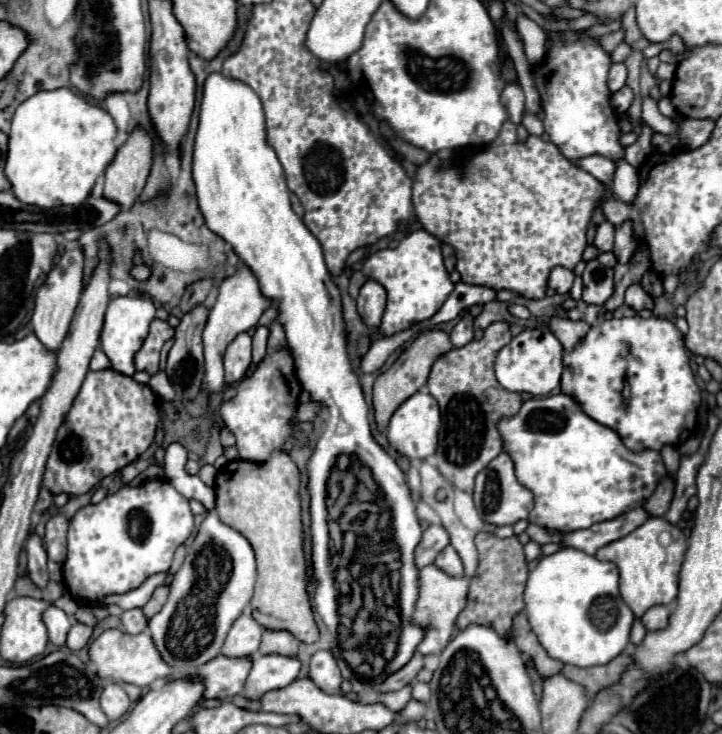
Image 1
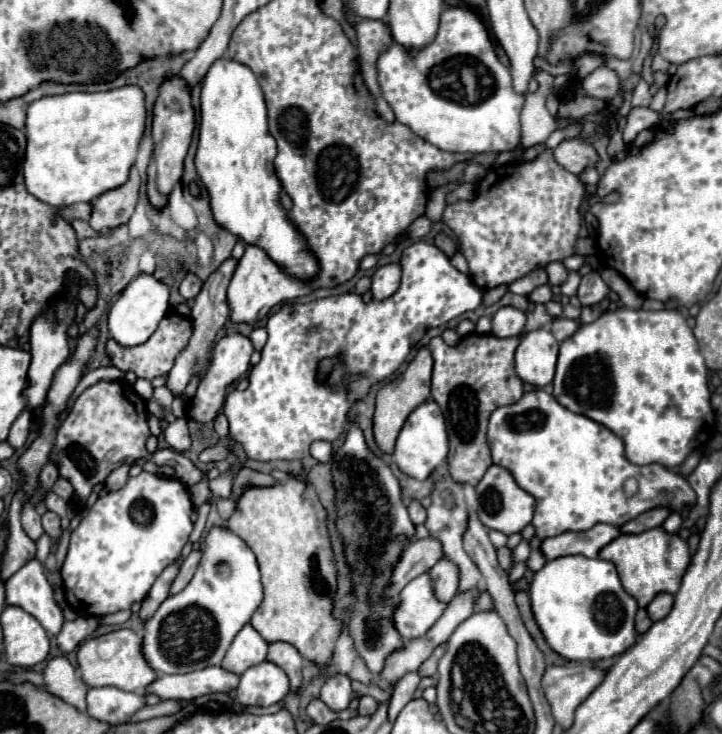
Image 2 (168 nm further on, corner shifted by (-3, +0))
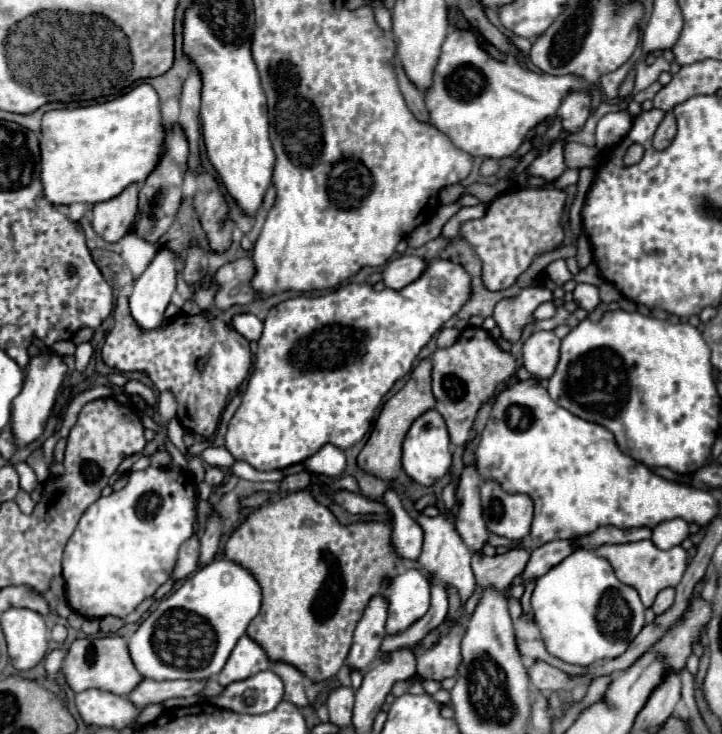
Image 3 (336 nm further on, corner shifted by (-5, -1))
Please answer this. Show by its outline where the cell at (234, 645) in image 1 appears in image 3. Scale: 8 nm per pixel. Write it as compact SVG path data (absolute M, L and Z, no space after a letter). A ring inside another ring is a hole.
M241 636L241 640L237 642L237 648L233 648L233 656L229 656L229 664L225 664L217 680L219 684L229 686L231 682L245 680L261 670L267 670L269 666L271 666L271 660L265 654L265 650L249 636Z

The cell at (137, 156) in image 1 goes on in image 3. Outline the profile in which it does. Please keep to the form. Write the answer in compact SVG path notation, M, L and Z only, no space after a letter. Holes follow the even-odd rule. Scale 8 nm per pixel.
M137 184L127 186L119 196L99 202L93 206L93 230L107 242L117 242L123 238L137 214Z

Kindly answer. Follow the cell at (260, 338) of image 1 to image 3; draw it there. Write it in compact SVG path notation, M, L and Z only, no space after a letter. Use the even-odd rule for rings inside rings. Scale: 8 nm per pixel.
M239 314L233 318L233 328L249 342L257 342L263 334L263 322L253 314Z

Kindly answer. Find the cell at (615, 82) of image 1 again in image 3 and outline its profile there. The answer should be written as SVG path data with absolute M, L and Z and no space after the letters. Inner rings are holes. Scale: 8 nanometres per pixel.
M571 92L559 106L557 116L567 132L577 132L591 114L591 96L587 92Z

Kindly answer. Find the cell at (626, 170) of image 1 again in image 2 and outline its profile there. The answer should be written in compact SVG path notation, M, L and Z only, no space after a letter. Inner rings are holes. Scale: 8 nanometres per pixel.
M633 107L627 115L627 123L625 123L625 129L623 129L625 143L633 141L639 131L657 125L659 119L661 119L661 115L657 111L651 111L649 107Z

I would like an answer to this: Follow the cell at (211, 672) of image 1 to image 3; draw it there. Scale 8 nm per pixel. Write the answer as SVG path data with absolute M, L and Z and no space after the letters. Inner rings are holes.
M145 678L131 694L129 700L133 704L149 706L149 704L161 704L169 698L189 698L203 692L207 680L149 680Z

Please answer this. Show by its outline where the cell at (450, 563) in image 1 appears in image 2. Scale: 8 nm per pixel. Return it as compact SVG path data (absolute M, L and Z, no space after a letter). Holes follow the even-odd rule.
M441 559L431 567L429 571L431 581L433 581L433 591L435 597L443 603L449 603L457 595L457 585L459 585L459 571L449 559Z

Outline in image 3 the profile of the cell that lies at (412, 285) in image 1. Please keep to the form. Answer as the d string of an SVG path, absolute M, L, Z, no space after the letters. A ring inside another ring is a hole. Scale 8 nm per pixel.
M435 258L429 260L425 264L423 274L411 282L409 286L401 288L399 291L391 290L390 288L383 288L381 291L375 290L374 286L369 284L345 284L335 288L333 292L325 294L325 296L297 296L291 300L285 300L277 306L273 306L265 318L265 328L263 328L263 336L259 340L259 356L255 358L255 366L253 366L253 374L249 378L247 390L243 394L241 406L237 408L237 412L233 414L233 418L227 424L227 434L225 434L225 448L231 452L231 456L235 460L245 460L249 462L255 470L283 470L287 466L305 462L307 458L311 458L321 446L325 444L335 444L337 448L345 450L349 446L353 446L355 442L359 442L365 432L371 428L373 422L373 414L377 410L377 406L381 404L383 396L393 388L393 384L403 378L411 366L413 360L417 358L417 354L421 352L421 348L431 340L431 336L449 320L453 318L471 298L471 276L465 272L465 268L461 264L455 264L451 260L443 260L443 258Z

